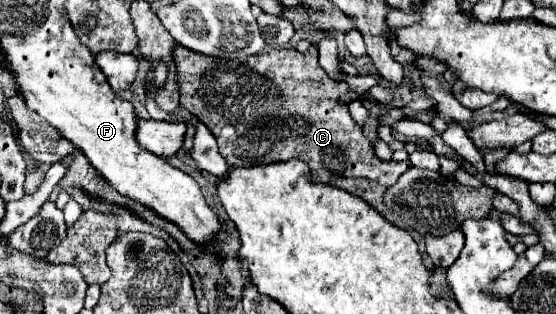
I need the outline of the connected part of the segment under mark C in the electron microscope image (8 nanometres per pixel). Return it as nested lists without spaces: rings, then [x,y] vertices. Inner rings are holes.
[[[175,43],[173,47],[173,65],[175,65],[175,71],[177,71],[177,83],[179,83],[179,103],[191,111],[201,123],[205,123],[209,127],[209,131],[217,137],[219,141],[219,147],[221,147],[221,155],[225,157],[225,161],[229,165],[235,165],[235,167],[255,167],[255,165],[261,165],[261,163],[277,163],[277,161],[287,161],[291,157],[295,159],[301,159],[309,165],[311,169],[311,175],[315,181],[319,183],[329,183],[333,177],[369,177],[369,179],[377,179],[381,181],[383,185],[393,185],[401,173],[405,173],[409,167],[411,167],[411,161],[381,161],[371,143],[367,141],[367,137],[363,135],[363,129],[351,119],[347,107],[341,107],[337,103],[337,99],[349,91],[349,85],[347,83],[337,83],[333,81],[323,69],[321,65],[317,63],[317,47],[313,45],[307,53],[299,53],[297,49],[277,49],[277,47],[271,47],[269,53],[259,53],[259,55],[251,55],[251,57],[245,57],[243,61],[223,61],[223,59],[217,59],[217,57],[207,57],[207,55],[201,55],[201,53],[195,53],[179,43]]]

